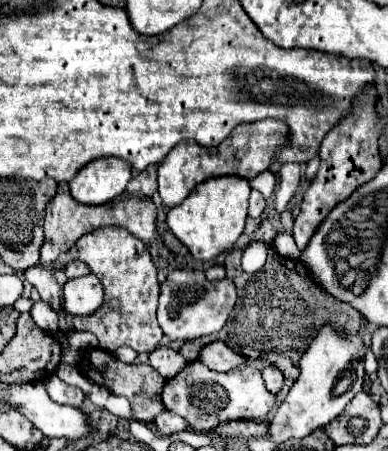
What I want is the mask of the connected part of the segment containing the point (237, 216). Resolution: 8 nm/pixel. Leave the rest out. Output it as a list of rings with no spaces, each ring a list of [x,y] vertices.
[[[220,176],[208,178],[198,184],[180,206],[170,208],[166,214],[166,224],[170,232],[190,250],[196,260],[208,262],[230,250],[244,230],[246,208],[248,208],[250,184],[240,176]]]

